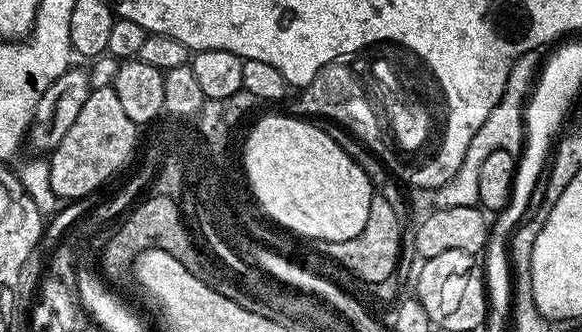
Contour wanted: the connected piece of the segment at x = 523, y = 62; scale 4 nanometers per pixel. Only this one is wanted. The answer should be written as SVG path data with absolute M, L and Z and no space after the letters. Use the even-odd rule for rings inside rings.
M539 50L525 52L515 61L497 108L493 108L493 112L489 112L485 124L481 124L481 128L477 128L477 136L473 136L473 140L469 140L469 148L465 148L465 160L461 160L461 168L457 168L453 180L449 180L444 186L440 186L438 190L434 191L433 198L435 198L436 207L465 208L476 205L479 200L477 179L481 172L481 164L485 164L485 160L494 150L507 150L514 155L520 153L524 146L524 105L532 92L540 66Z

